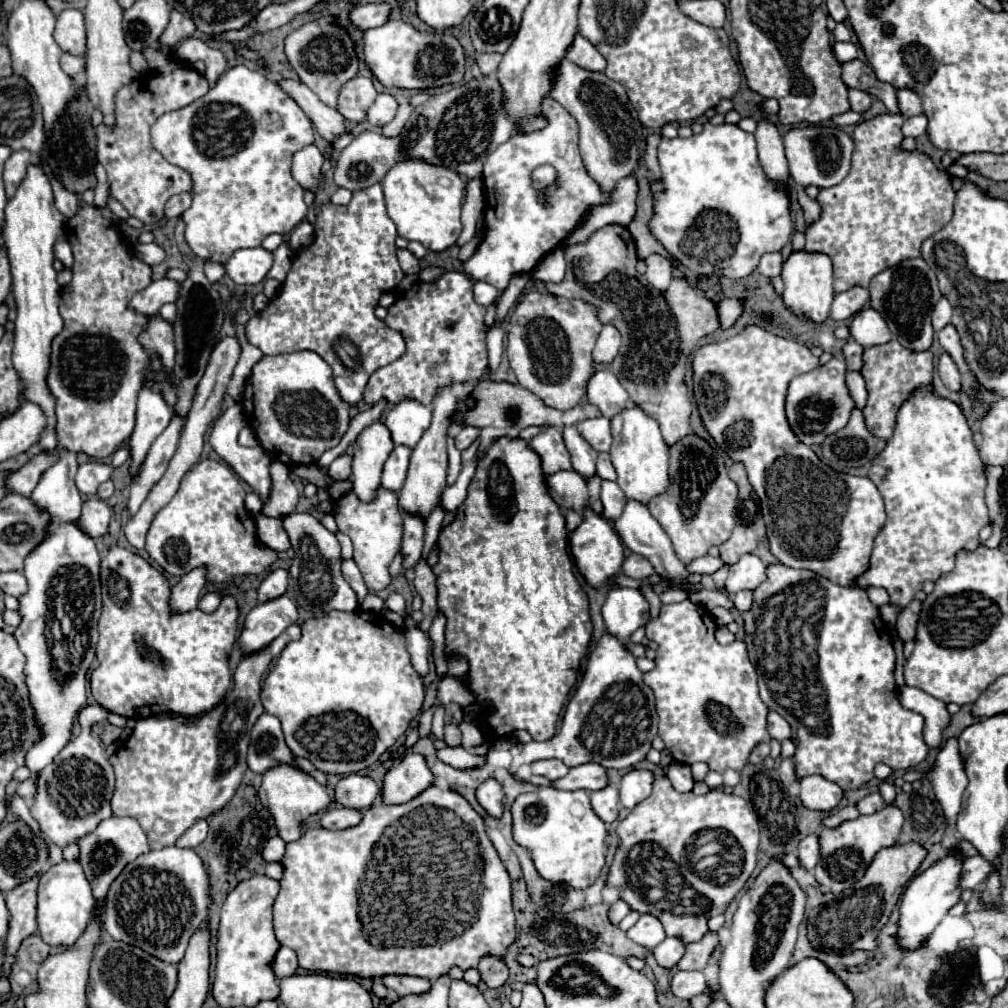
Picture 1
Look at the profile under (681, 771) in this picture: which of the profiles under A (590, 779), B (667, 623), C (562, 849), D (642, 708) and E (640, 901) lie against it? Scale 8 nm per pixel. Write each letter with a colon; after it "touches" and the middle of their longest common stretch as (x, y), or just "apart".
A: apart
B: touches (682, 763)
C: apart
D: apart
E: touches (672, 784)

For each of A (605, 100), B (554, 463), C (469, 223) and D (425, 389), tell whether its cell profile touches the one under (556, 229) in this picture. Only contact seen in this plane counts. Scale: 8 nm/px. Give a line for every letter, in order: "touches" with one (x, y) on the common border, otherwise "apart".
A: touches (579, 145)
B: apart
C: touches (485, 197)
D: touches (468, 276)

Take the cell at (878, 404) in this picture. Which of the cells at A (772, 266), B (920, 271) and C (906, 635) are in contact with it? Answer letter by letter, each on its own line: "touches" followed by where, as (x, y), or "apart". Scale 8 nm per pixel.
A: apart
B: touches (910, 348)
C: apart

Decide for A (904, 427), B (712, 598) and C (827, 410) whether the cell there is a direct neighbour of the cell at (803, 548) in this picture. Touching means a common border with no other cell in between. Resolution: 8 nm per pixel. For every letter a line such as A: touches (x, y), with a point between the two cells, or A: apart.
A: touches (879, 531)
B: apart
C: touches (785, 413)

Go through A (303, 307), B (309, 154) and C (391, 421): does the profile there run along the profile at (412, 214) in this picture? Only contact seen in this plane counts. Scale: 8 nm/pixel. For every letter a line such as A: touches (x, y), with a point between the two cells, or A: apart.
A: touches (386, 209)
B: apart
C: apart

